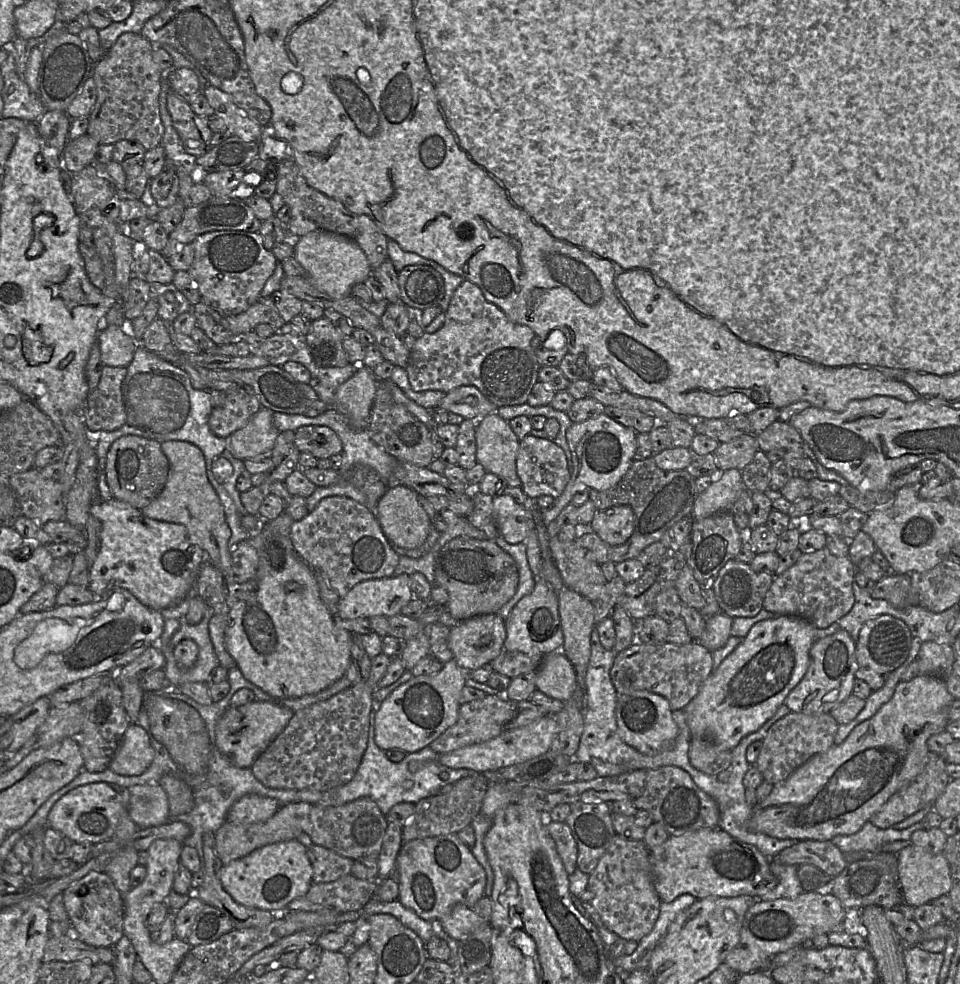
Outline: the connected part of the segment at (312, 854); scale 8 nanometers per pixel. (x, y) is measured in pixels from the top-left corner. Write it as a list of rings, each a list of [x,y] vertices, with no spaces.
[[[312,844],[307,848],[307,856],[313,868],[314,883],[328,883],[351,874],[354,861],[328,848]]]

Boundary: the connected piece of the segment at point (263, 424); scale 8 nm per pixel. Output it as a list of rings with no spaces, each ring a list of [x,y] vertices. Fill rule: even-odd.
[[[261,408],[246,426],[237,430],[228,439],[228,450],[242,461],[269,456],[279,431],[273,423],[275,412]]]

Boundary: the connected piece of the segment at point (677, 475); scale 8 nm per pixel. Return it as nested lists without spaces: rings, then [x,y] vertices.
[[[653,457],[643,460],[634,460],[622,477],[622,479],[612,488],[598,491],[590,490],[589,499],[594,503],[598,510],[604,510],[616,505],[629,505],[635,515],[634,531],[631,537],[621,545],[611,545],[602,540],[594,531],[586,532],[577,537],[575,542],[590,553],[590,559],[602,564],[608,561],[618,563],[627,559],[636,558],[636,556],[647,546],[660,541],[664,533],[674,524],[683,518],[692,518],[694,503],[698,494],[695,487],[695,478],[686,470],[663,470],[659,468]]]

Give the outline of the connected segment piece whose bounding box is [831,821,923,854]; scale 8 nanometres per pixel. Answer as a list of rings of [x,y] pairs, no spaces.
[[[868,821],[856,833],[837,835],[831,841],[845,854],[853,852],[882,853],[887,852],[882,849],[885,844],[898,840],[910,841],[913,832],[922,828],[922,822],[905,829],[896,829],[894,827],[879,828]]]

